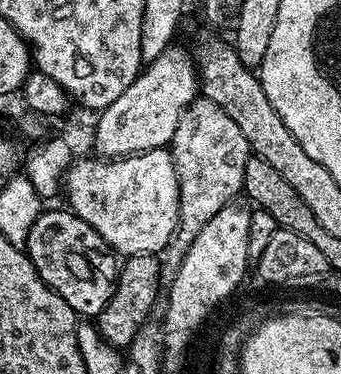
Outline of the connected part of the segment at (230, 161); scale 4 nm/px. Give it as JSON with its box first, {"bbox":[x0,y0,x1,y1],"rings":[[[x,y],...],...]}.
{"bbox":[160,96,252,276],"rings":[[[204,96],[195,98],[194,103],[180,116],[176,132],[168,147],[180,188],[178,229],[166,249],[161,251],[160,261],[163,275],[173,276],[180,268],[188,248],[196,240],[200,228],[220,212],[229,202],[243,193],[244,164],[252,157],[252,151],[244,132],[231,120],[228,112]]]}

